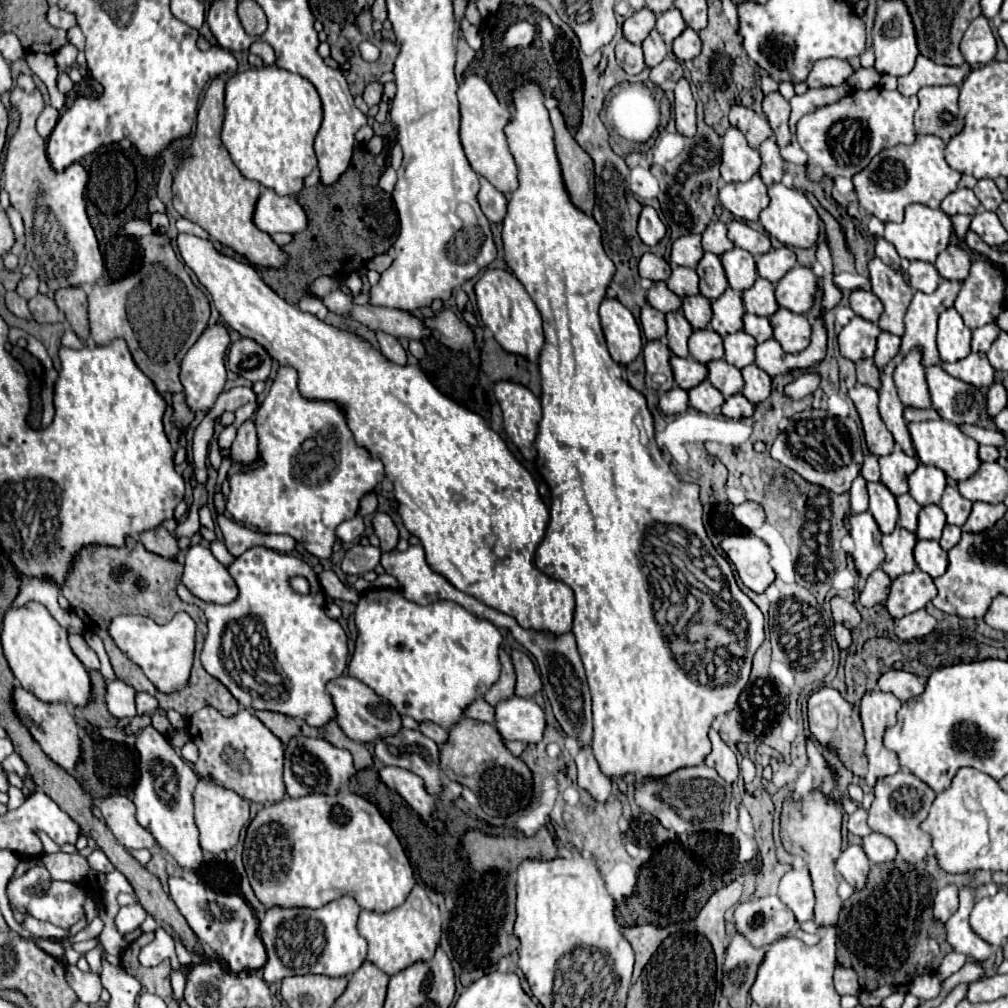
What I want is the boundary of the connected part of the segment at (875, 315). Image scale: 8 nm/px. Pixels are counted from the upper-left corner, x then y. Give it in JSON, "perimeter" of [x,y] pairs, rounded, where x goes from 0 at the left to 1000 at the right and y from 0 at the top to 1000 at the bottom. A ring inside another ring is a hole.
{"perimeter":[[[847,288],[843,292],[843,306],[851,313],[855,313],[863,319],[871,319],[873,310],[877,310],[877,304],[873,302],[873,296],[867,294],[865,290],[859,290],[859,288]]]}

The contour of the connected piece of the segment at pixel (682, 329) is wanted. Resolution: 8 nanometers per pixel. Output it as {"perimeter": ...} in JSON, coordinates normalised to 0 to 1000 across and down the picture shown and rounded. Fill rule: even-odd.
{"perimeter":[[[669,308],[669,310],[663,310],[661,312],[661,321],[663,321],[663,343],[665,347],[675,353],[675,355],[683,355],[685,349],[683,349],[683,335],[685,331],[688,329],[687,323],[683,321],[679,310],[675,308]]]}

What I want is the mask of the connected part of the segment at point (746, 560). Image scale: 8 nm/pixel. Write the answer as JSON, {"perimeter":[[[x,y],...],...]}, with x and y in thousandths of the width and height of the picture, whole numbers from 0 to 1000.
{"perimeter":[[[750,530],[721,531],[716,536],[716,546],[734,571],[734,575],[748,587],[758,587],[768,575],[768,565],[764,563],[764,548],[758,536]]]}

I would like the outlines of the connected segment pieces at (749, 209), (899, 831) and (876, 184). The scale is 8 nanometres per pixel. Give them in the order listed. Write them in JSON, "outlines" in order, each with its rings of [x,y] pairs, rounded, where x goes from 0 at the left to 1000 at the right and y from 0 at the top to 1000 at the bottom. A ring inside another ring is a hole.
{"outlines":[[[[750,173],[742,181],[716,185],[712,188],[712,198],[730,216],[750,220],[754,210],[762,204],[762,185]]],[[[893,764],[885,770],[873,772],[867,780],[867,796],[861,804],[861,819],[867,825],[873,825],[881,831],[887,833],[891,847],[903,855],[915,855],[919,853],[921,845],[925,843],[925,829],[921,829],[913,817],[921,812],[921,802],[925,800],[925,794],[929,792],[929,786],[925,786],[925,782],[921,782],[921,778],[917,778],[913,772],[905,770],[905,766],[901,764]]],[[[911,133],[907,143],[879,147],[867,155],[861,167],[845,177],[853,204],[875,220],[895,220],[897,206],[905,200],[931,206],[933,200],[948,188],[952,179],[952,171],[944,169],[937,159],[937,145],[938,143],[931,135]]]]}

